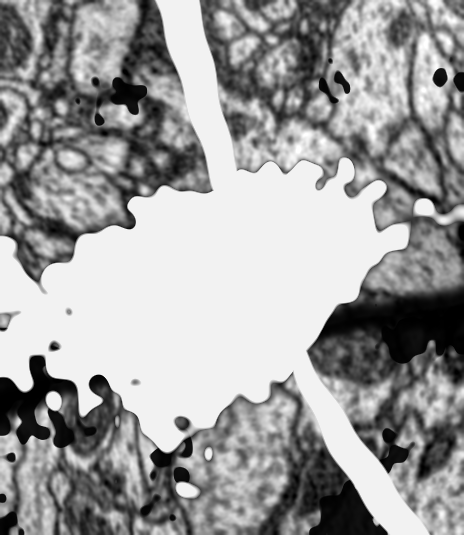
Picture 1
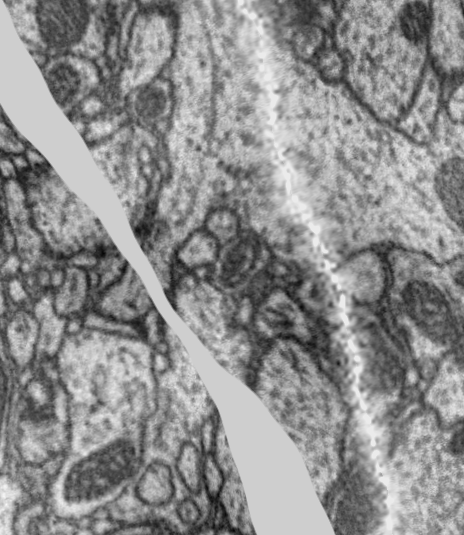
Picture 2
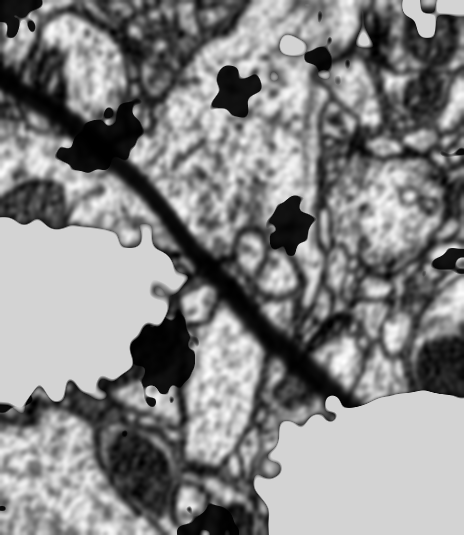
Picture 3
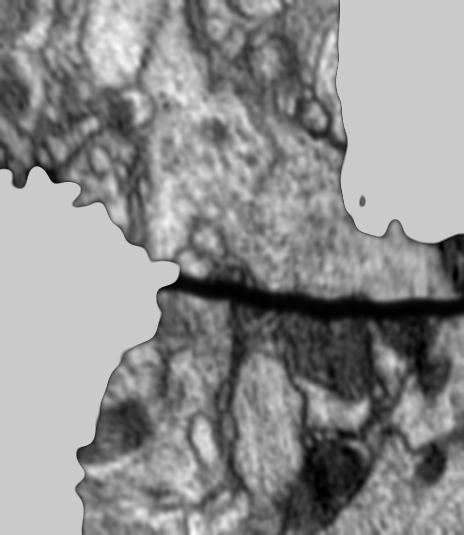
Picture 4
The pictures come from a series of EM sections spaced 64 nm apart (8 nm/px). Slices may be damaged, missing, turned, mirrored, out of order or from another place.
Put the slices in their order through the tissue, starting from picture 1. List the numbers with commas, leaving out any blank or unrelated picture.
1, 4, 2, 3

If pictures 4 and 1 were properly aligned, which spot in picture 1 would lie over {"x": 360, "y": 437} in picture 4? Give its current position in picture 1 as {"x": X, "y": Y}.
{"x": 375, "y": 424}

